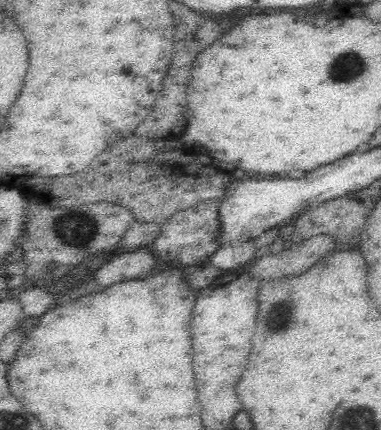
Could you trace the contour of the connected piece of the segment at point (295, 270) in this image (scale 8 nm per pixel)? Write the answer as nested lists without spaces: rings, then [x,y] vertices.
[[[315,235],[300,243],[292,243],[289,249],[278,248],[274,253],[258,258],[249,273],[260,280],[297,276],[334,249],[336,243],[330,236]]]

